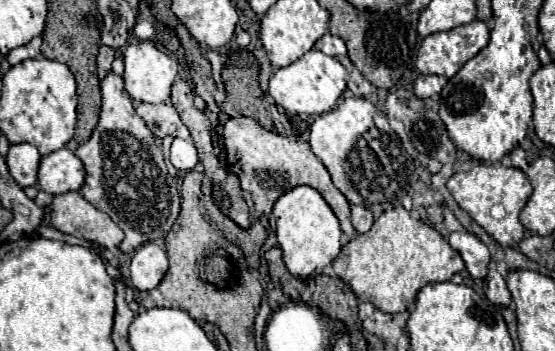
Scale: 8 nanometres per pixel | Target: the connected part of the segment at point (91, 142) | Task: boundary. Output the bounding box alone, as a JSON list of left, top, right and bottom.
[74,71,180,253]

